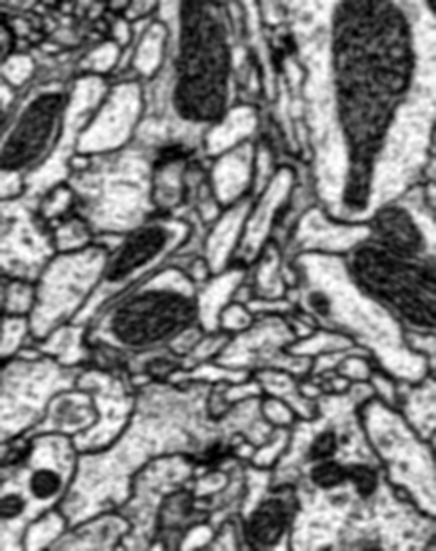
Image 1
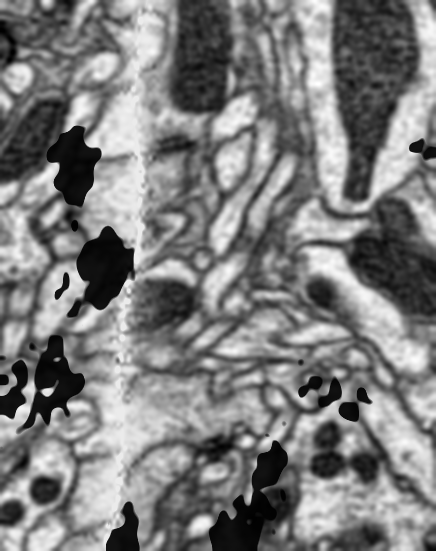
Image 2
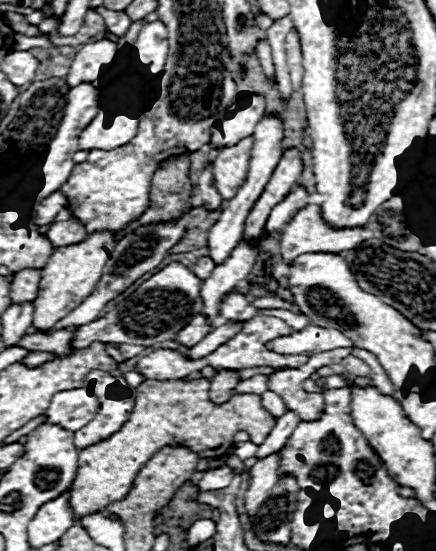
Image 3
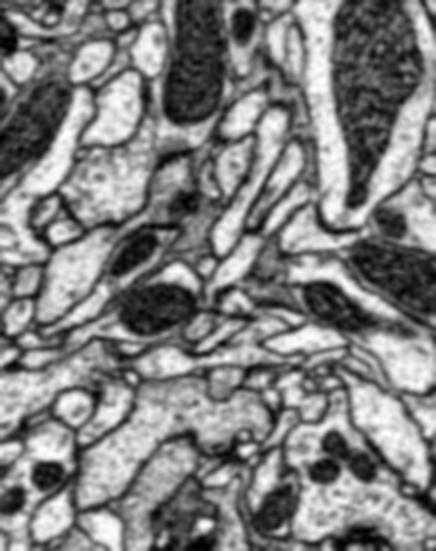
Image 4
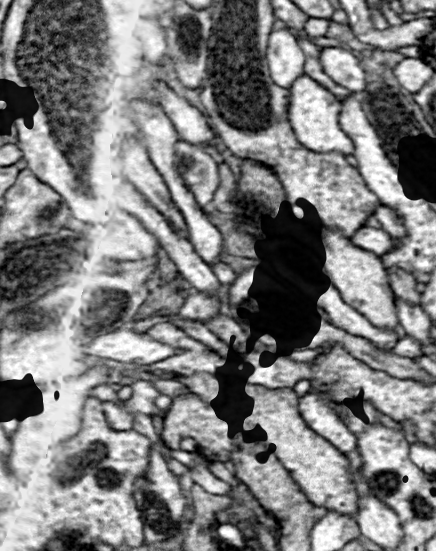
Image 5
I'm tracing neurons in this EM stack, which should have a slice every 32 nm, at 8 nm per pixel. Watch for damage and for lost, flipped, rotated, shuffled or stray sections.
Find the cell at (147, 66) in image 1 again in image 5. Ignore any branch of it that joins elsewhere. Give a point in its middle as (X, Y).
(286, 63)

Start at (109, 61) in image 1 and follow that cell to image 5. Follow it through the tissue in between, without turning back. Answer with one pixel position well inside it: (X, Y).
(340, 65)

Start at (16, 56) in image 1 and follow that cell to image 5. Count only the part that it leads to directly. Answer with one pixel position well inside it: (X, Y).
(411, 73)

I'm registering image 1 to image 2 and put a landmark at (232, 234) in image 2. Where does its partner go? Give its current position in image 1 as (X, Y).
(231, 243)

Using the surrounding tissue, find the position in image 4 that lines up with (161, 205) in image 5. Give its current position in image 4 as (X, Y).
(271, 197)

